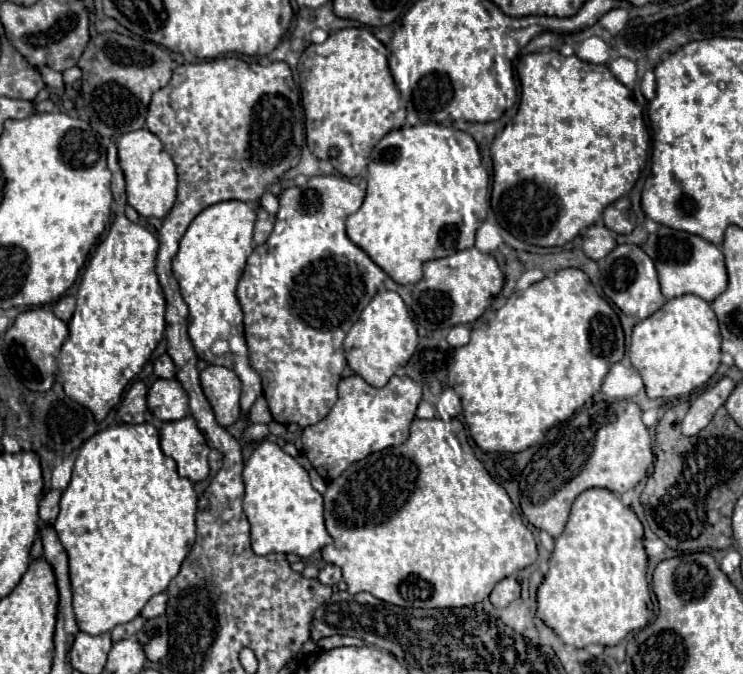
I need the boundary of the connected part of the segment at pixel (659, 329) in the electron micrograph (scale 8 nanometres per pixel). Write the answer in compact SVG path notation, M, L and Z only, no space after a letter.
M682 295L664 303L666 307L658 309L644 321L638 321L632 331L630 361L640 371L648 397L678 397L686 395L692 389L704 385L720 365L720 329L718 319L704 299L696 295Z

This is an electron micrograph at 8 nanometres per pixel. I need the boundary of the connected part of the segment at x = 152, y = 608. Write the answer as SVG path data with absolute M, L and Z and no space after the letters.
M158 593L158 595L154 595L154 597L146 603L146 607L142 609L142 615L144 615L146 619L164 615L164 611L166 611L166 601L168 601L168 595L166 595L166 593Z

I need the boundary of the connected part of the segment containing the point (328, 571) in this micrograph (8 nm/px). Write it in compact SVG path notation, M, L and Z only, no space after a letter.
M326 565L326 567L320 571L318 581L324 583L324 585L336 585L336 583L340 583L340 581L342 581L342 571L340 571L340 567L336 567L336 565Z

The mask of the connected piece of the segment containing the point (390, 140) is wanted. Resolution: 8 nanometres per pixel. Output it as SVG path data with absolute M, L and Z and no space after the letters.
M428 122L424 124L414 125L414 127L400 127L400 129L394 129L390 131L384 139L380 139L380 143L372 149L370 153L370 163L368 163L368 187L366 187L366 199L362 203L362 207L350 215L346 219L346 235L350 237L352 243L356 243L362 251L368 253L368 257L384 271L388 273L396 283L400 285L408 285L408 283L418 283L422 279L422 265L424 261L430 261L430 259L440 259L440 257L448 257L456 251L462 251L462 249L470 249L475 244L476 229L480 227L480 223L486 219L489 209L489 186L490 175L484 165L482 165L482 159L476 147L476 141L464 133L464 131L458 131L454 127L444 126L439 123Z

